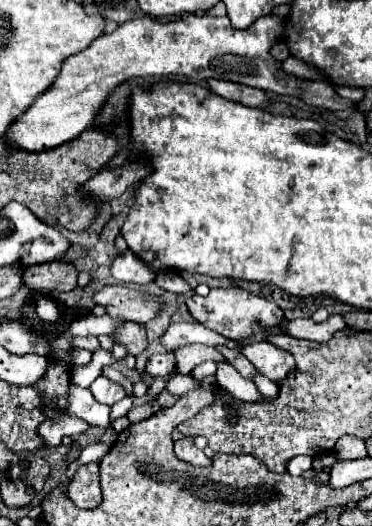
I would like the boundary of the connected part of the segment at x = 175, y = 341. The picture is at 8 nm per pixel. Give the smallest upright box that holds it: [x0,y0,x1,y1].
[161,321,241,351]

